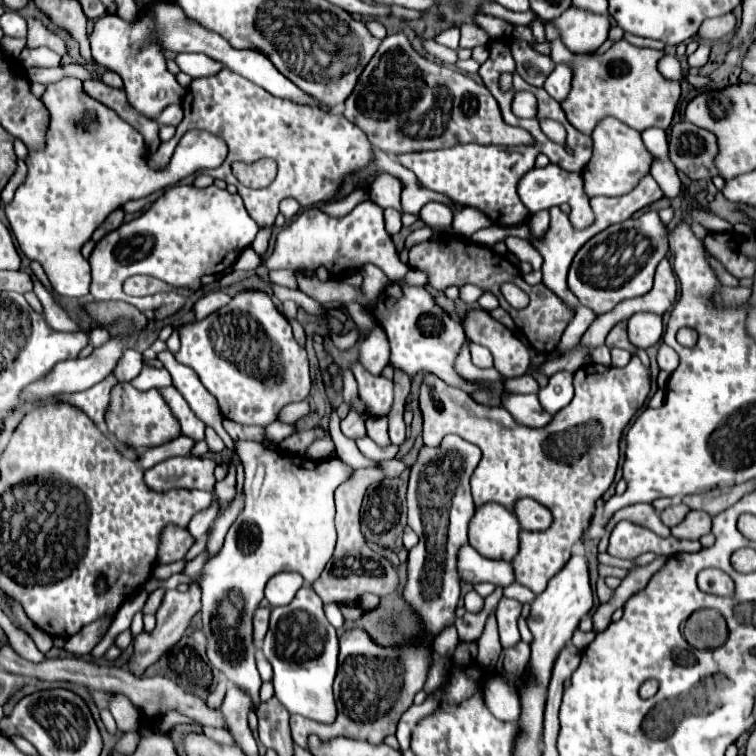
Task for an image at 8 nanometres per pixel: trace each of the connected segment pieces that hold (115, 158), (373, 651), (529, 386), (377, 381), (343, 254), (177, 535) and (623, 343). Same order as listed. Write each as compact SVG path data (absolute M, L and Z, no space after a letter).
M63 78L55 84L47 84L45 94L41 96L41 102L45 104L49 112L49 128L45 132L45 146L39 150L27 152L27 158L25 158L27 178L17 188L15 198L9 204L5 204L5 214L19 242L19 248L29 260L37 260L43 266L53 290L61 296L83 298L89 294L91 272L89 272L89 262L81 256L81 248L91 238L95 228L113 210L121 208L129 200L145 198L161 188L169 188L197 170L221 166L221 162L225 162L227 158L227 146L223 138L217 138L217 134L209 134L207 130L193 129L181 138L167 168L155 170L147 162L149 148L141 132L135 130L131 124L127 124L125 120L121 120L105 104L97 102L95 98L89 98L89 94L85 94L83 90L81 80Z
M347 630L339 638L339 670L335 676L337 720L333 724L313 722L303 716L291 716L291 734L297 746L309 750L307 738L317 734L321 742L331 742L337 736L351 740L365 740L369 744L383 744L385 736L395 734L401 714L413 704L413 696L423 688L429 650L427 648L381 648L369 640L363 630Z
M519 376L519 378L507 378L503 382L505 394L529 394L529 392L537 392L539 384L535 382L533 376Z
M357 360L351 364L351 370L355 374L359 386L359 398L365 404L367 414L387 416L393 408L393 380L369 374L369 370L365 370Z
M371 200L357 204L343 218L333 218L319 208L307 208L301 216L297 216L297 220L287 224L277 234L271 256L263 258L257 256L253 248L245 248L237 258L237 262L233 264L233 270L255 270L259 266L265 266L267 270L279 270L279 268L315 270L317 266L325 266L335 278L341 278L341 274L345 274L347 270L359 270L367 262L381 266L381 270L387 274L389 280L401 280L409 270L409 266L399 260L395 244L385 230L383 208Z
M169 524L165 527L165 534L161 538L159 562L169 564L169 562L175 562L175 560L181 560L191 546L193 546L191 534L183 528Z
M627 320L616 324L606 337L605 344L608 348L622 348L629 351L632 356L636 354L636 347L633 346L627 335Z

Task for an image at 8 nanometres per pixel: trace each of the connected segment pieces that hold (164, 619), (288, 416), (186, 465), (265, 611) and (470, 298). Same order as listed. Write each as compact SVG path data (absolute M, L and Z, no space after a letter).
M191 584L191 590L187 594L183 594L179 590L165 590L163 602L161 602L161 606L157 610L157 626L155 626L155 630L135 636L133 656L129 660L129 672L135 674L135 676L141 676L151 664L155 664L171 646L175 646L181 640L181 636L187 630L191 618L199 610L201 610L201 592L199 592L197 584Z
M303 400L303 402L297 402L297 404L285 406L285 410L281 410L279 420L287 422L287 424L297 424L301 418L305 418L309 414L311 414L311 406L309 406L307 400Z
M177 456L147 468L143 480L155 492L167 492L173 488L213 490L215 466L215 460L207 456Z
M259 607L255 610L253 616L253 640L255 640L255 644L261 644L261 640L264 639L269 629L270 614L270 608Z
M465 284L461 286L461 294L459 298L465 300L465 302L477 302L477 298L483 294L483 290L479 286L473 286L473 284Z

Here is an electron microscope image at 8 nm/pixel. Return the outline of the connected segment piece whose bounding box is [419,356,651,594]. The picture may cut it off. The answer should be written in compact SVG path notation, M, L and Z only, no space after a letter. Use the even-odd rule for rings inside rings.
M633 356L623 368L587 364L575 372L573 386L572 401L553 416L549 428L521 426L503 406L481 406L463 390L445 384L433 374L425 376L419 390L425 446L439 446L443 436L457 434L477 444L483 452L483 464L475 468L471 478L475 506L497 502L513 508L517 500L533 498L553 514L549 540L555 544L571 542L571 546L527 546L527 556L519 556L523 566L517 562L517 582L535 594L541 594L547 582L571 558L571 548L581 540L595 510L595 500L613 484L619 464L619 440L623 428L649 396L651 370L639 356ZM573 488L575 494L571 494Z

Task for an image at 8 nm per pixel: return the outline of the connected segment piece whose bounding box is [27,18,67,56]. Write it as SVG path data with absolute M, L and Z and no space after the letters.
M27 18L29 24L29 36L27 36L27 46L29 48L39 48L39 46L47 46L53 52L57 52L59 56L67 54L67 44L61 36L57 36L55 32L51 32L45 24L41 24L35 18Z

